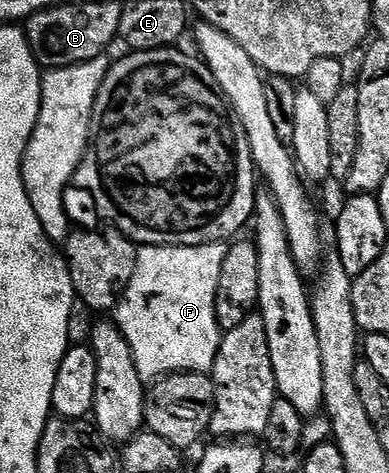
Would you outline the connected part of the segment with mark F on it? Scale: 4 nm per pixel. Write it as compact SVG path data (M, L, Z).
M226 242L206 243L196 247L143 245L138 248L133 281L129 281L118 307L115 308L113 321L125 337L133 353L137 373L144 381L162 379L164 375L176 375L182 371L210 372L219 352L219 342L224 337L217 321L215 298L219 292L221 265L225 261L227 249Z

